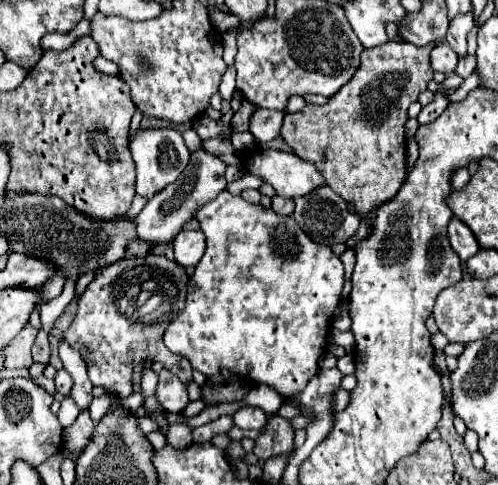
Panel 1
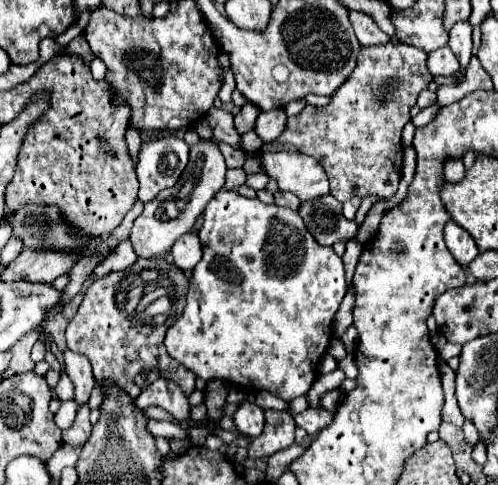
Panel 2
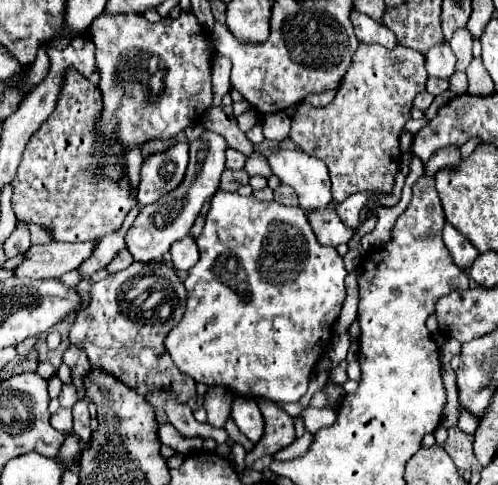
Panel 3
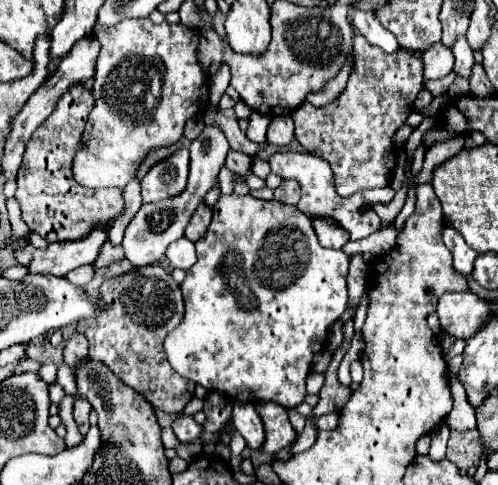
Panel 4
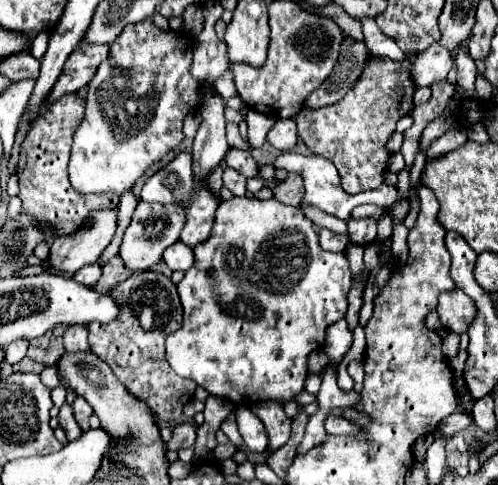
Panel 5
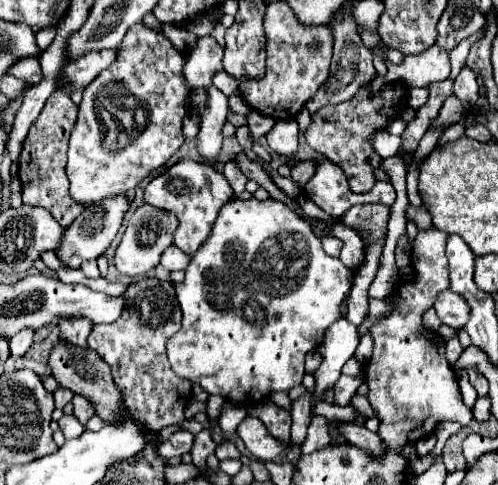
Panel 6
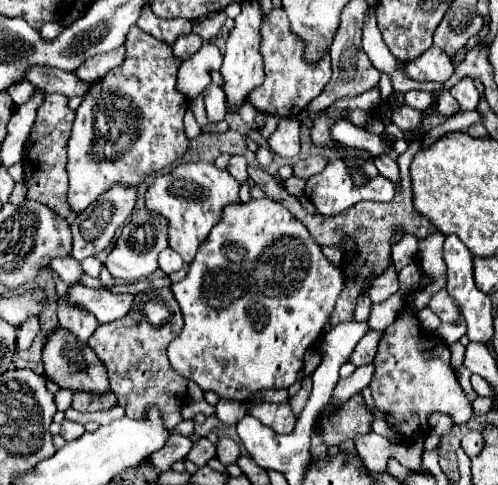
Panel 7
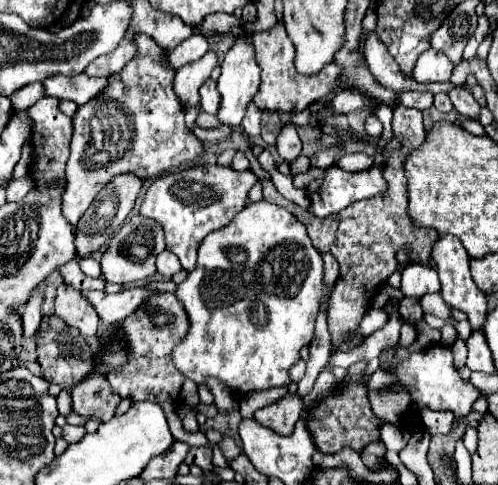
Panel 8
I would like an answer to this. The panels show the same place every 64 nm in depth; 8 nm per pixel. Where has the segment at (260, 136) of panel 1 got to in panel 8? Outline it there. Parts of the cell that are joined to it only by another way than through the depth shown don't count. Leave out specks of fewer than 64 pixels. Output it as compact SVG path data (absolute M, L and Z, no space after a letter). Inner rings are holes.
M286 122L280 130L280 134L276 136L276 152L284 158L284 160L296 160L298 154L302 150L302 142L298 138L296 126L292 122Z

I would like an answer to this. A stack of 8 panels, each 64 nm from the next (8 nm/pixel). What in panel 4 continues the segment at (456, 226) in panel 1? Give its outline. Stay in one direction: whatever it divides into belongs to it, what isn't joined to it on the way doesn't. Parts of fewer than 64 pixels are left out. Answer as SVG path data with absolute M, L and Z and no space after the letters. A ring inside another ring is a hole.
M446 226L446 228L444 228L444 244L450 248L450 252L452 252L452 256L454 256L454 268L456 268L460 274L470 276L478 252L472 250L472 248L464 242L464 238L462 238L452 226Z

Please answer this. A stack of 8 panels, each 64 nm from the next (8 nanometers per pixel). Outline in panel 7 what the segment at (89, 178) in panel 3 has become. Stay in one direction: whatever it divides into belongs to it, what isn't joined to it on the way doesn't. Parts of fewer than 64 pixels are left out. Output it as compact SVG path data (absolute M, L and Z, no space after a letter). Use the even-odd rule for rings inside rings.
M60 94L46 96L44 104L38 108L36 122L32 126L29 139L26 143L24 160L24 182L28 186L26 200L36 200L52 208L60 218L68 218L72 210L68 208L66 192L68 192L68 174L66 174L66 148L72 130L74 110L68 106L68 98Z

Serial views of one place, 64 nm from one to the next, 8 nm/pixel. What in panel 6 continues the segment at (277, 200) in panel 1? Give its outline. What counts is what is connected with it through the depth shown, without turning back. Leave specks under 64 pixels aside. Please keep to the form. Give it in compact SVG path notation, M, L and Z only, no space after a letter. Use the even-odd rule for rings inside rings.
M306 160L306 162L302 162L300 166L296 164L294 168L292 168L292 180L300 186L300 192L304 190L304 184L306 184L306 180L310 180L310 176L312 176L312 172L314 172L314 162L312 160Z

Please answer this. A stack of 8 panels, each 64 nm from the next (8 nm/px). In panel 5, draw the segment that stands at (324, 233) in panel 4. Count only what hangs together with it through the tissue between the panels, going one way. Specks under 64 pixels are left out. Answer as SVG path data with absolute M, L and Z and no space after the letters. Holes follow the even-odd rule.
M320 228L320 246L324 250L332 250L332 252L344 252L344 248L348 246L348 236L346 234L334 234L326 228Z

